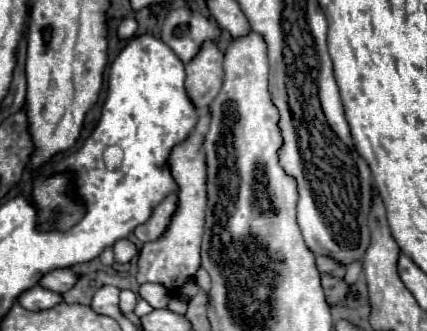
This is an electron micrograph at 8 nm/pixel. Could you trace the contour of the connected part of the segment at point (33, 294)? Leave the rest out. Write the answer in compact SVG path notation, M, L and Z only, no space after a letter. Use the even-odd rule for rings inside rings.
M34 286L34 288L30 288L18 296L18 304L24 306L26 310L34 310L34 312L52 308L60 302L62 302L62 296L58 292L50 292L42 286Z

